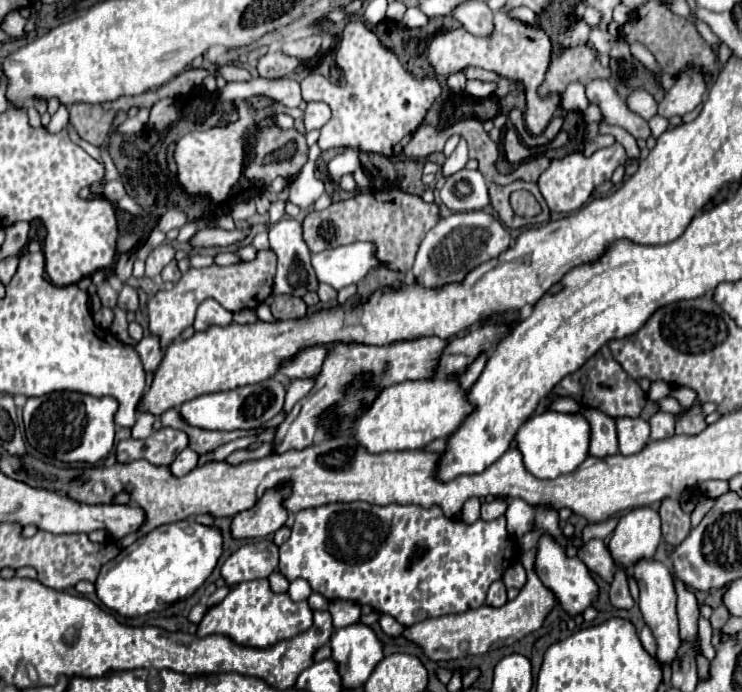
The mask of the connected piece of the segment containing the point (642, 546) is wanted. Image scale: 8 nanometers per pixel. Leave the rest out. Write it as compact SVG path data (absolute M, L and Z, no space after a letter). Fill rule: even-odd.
M639 507L619 519L607 549L617 567L629 569L641 559L653 559L659 541L659 513L651 507Z

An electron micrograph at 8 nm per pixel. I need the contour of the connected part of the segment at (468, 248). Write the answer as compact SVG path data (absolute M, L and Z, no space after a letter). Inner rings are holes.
M469 211L469 213L451 213L445 219L439 219L437 225L425 235L419 245L415 263L411 273L421 287L443 289L451 283L463 283L465 275L479 267L481 263L499 257L511 245L509 231L501 225L499 219L485 211Z

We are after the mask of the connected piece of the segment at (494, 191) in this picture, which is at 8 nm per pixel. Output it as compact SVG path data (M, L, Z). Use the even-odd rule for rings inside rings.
M517 181L517 183L511 183L511 185L495 185L495 183L491 183L491 185L489 185L489 197L491 197L491 205L493 205L493 209L497 211L499 219L501 219L507 227L511 227L511 229L519 229L519 227L525 227L525 225L541 225L541 223L545 223L545 221L551 219L551 211L549 211L549 207L547 207L545 199L541 197L541 193L539 193L539 189L537 189L535 183L525 183L525 181ZM515 189L531 191L531 193L537 197L537 201L541 203L543 213L537 215L537 217L533 217L533 219L517 217L517 215L513 213L511 205L509 205L509 195L511 195L511 191L515 191Z

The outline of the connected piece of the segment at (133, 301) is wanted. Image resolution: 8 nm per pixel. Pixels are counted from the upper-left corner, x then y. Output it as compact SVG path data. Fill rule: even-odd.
M123 285L121 293L119 293L119 307L125 309L125 311L137 311L139 297L137 297L137 291L133 287Z

